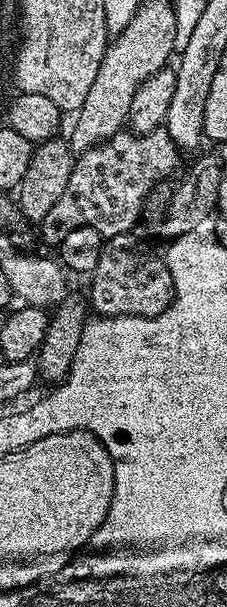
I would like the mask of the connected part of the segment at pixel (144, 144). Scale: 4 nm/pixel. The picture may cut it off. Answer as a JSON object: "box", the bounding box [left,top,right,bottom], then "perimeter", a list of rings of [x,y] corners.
{"box":[37,128,179,248],"perimeter":[[[165,128],[148,134],[114,134],[100,146],[89,148],[76,157],[69,184],[65,184],[65,192],[61,192],[61,197],[45,215],[45,220],[38,223],[37,230],[43,233],[44,240],[51,248],[58,248],[61,240],[65,240],[73,228],[97,228],[104,239],[132,233],[143,214],[143,205],[151,189],[178,168],[179,157],[179,145]]]}

